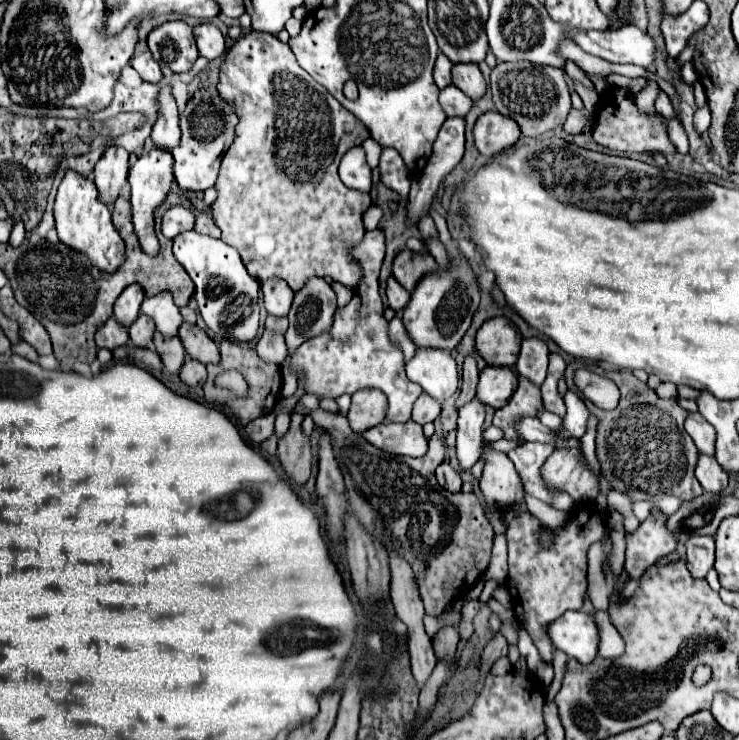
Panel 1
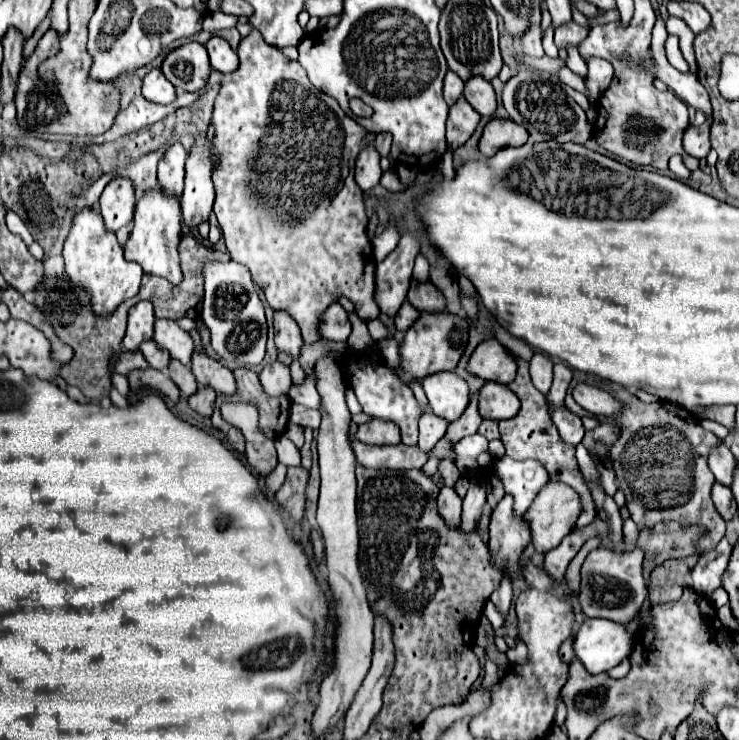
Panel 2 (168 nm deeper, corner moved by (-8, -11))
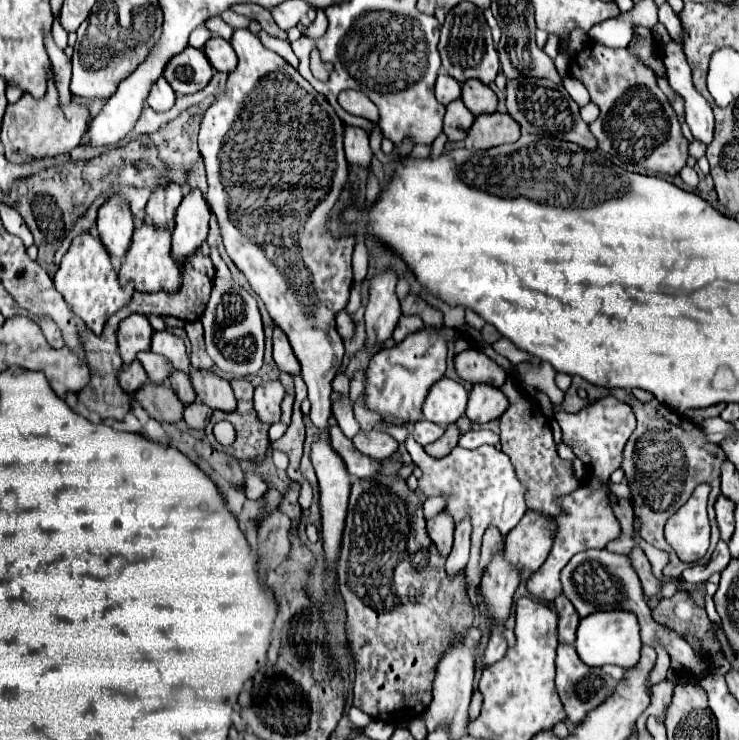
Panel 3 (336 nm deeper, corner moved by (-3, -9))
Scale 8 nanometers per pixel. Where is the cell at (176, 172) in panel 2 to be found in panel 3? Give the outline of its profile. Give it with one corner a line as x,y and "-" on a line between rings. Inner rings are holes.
174,183
152,191
150,201
146,205
148,219
156,227
166,227
172,231
174,217
176,217
176,205
180,205
180,201
182,201
182,189

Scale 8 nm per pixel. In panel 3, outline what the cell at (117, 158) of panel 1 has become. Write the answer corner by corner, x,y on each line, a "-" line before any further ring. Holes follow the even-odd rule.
112,195
98,211
100,241
112,259
122,259
130,247
134,233
134,217
128,201
120,195

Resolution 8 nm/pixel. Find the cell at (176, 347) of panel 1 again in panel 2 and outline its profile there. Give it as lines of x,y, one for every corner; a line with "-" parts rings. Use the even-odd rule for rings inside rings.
171,359
169,361
169,367
167,367
167,373
169,373
169,377
173,379
173,383
179,387
179,391
185,397
189,397
189,395
193,395
197,391
197,381
193,379
193,373
191,373
191,369
187,365
175,363

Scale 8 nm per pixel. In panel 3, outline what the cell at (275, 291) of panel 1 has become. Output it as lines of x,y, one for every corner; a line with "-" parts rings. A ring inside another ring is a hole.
274,327
274,361
278,365
280,371
290,373
290,375
298,375
300,373
300,363
290,347
288,337
284,335
284,331
280,327

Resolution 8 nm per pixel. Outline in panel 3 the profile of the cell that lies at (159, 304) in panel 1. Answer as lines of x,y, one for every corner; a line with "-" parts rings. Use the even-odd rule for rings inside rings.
156,331
152,335
152,351
170,359
174,369
190,373
190,357
186,353
186,345
180,337
170,331

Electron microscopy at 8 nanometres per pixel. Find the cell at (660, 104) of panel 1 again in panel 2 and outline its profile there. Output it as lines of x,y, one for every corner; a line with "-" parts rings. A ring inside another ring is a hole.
708,118
700,128
689,125
689,127
685,129
685,135
683,135
683,149
685,149
689,155
693,155
693,157
697,157
697,159
707,157
707,153
709,153
709,149
711,149
711,124
712,118

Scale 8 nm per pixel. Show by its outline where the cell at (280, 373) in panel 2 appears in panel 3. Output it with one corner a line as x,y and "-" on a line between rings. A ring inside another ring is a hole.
278,381
256,387
254,391
254,409
260,423
274,425
280,421
280,403
284,399
284,387

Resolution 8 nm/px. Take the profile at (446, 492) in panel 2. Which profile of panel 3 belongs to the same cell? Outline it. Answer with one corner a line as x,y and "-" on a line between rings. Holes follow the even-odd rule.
438,513
434,519
428,521
426,529
428,529
428,537
432,537
432,543
436,545
436,549
440,549
442,557
448,557
452,551
452,533
454,533
454,525
452,525
452,517
448,517
448,513

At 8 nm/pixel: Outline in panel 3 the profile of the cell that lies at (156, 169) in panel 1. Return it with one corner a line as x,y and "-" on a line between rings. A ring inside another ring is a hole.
146,219
146,223
134,231
132,245
122,261
122,269
118,273
118,279
122,285
132,281
134,289
140,293
156,293
156,291
174,293
174,291
178,291
180,267
172,261
172,255
170,255
170,231
158,229

